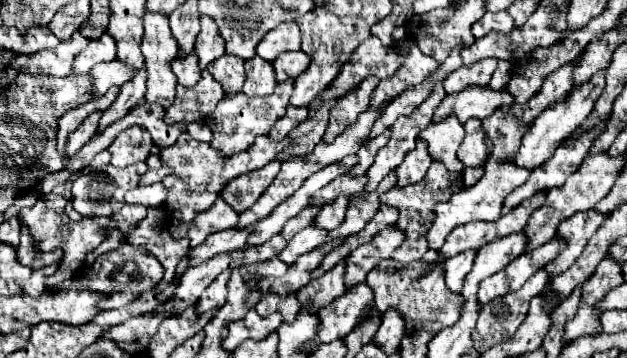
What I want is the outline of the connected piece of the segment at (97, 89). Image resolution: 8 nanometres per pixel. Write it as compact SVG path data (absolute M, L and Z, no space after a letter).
M113 60L107 64L93 66L89 70L89 76L93 78L91 94L103 96L111 86L123 86L131 78L131 70L127 70L127 66L123 66L123 62Z

